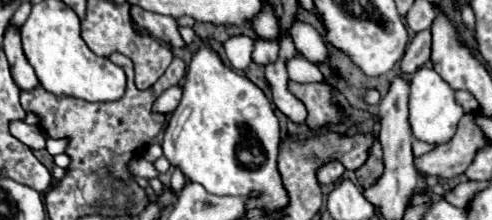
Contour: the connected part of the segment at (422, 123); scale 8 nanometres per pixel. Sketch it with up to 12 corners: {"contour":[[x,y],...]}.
{"contour":[[433,68],[411,82],[409,124],[441,146],[463,116],[455,90]]}

